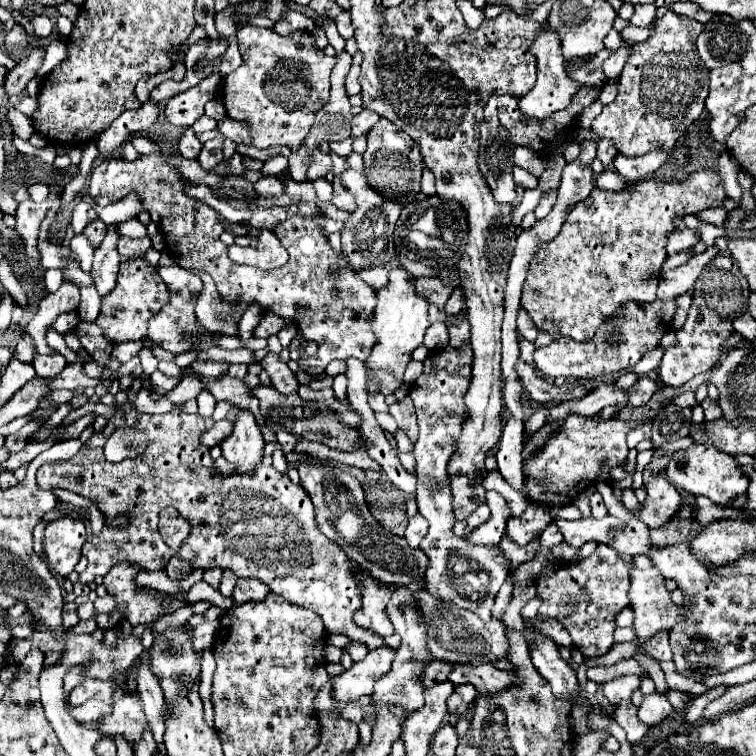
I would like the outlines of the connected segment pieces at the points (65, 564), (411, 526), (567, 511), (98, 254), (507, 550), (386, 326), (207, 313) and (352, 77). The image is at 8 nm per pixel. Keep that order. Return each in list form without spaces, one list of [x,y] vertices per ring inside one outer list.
[[[62,516],[46,526],[46,560],[60,576],[68,576],[80,560],[80,548],[86,540],[86,528],[80,520]]]
[[[416,514],[414,518],[410,518],[408,522],[408,528],[404,532],[404,538],[408,542],[410,548],[420,548],[420,540],[424,538],[424,532],[428,530],[428,522],[424,520],[424,516]]]
[[[569,504],[568,506],[561,506],[561,507],[554,507],[551,510],[552,518],[554,517],[560,517],[566,520],[580,520],[582,519],[582,514],[578,510],[578,508],[573,505]]]
[[[108,226],[106,238],[100,244],[100,248],[94,252],[94,264],[92,264],[92,278],[96,284],[96,290],[100,292],[100,296],[108,294],[114,284],[116,284],[116,274],[118,274],[118,264],[120,264],[120,254],[116,250],[116,242],[118,242],[120,234],[116,232],[116,226]]]
[[[502,536],[502,550],[504,550],[504,556],[510,560],[510,570],[514,570],[516,566],[520,566],[522,562],[528,562],[528,560],[532,560],[534,558],[534,552],[536,552],[536,548],[540,546],[540,542],[538,540],[534,540],[534,542],[530,542],[528,546],[518,546],[516,542],[512,542],[508,536]]]
[[[394,268],[388,274],[390,282],[378,290],[378,306],[374,310],[374,322],[372,322],[372,330],[378,338],[378,344],[372,348],[368,360],[366,360],[366,368],[370,370],[390,370],[398,380],[402,380],[406,364],[410,362],[410,354],[416,346],[422,344],[424,340],[424,332],[430,326],[428,320],[428,300],[422,298],[416,292],[414,280],[410,278],[410,272],[406,268]]]
[[[202,274],[202,282],[204,282],[204,290],[196,302],[196,316],[198,316],[198,322],[212,330],[212,332],[222,332],[222,334],[228,334],[228,336],[238,336],[240,330],[238,330],[238,324],[234,320],[220,320],[219,314],[230,314],[233,308],[220,300],[220,294],[216,292],[216,286],[214,286],[214,280],[208,276],[208,274]]]
[[[356,52],[356,56],[352,58],[352,68],[346,76],[346,92],[349,96],[360,94],[361,87],[358,84],[358,76],[360,76],[360,64],[362,64],[362,54]]]

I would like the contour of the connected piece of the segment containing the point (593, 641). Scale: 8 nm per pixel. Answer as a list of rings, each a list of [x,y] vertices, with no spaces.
[[[598,544],[590,558],[556,566],[548,576],[538,576],[536,596],[542,598],[538,614],[546,614],[548,618],[562,622],[586,658],[606,654],[614,644],[614,618],[622,608],[630,604],[628,570],[628,564],[614,552],[612,546]]]

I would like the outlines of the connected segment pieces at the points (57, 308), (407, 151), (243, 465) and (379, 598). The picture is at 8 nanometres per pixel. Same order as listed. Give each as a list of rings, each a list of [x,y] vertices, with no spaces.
[[[64,282],[58,292],[48,294],[40,300],[40,306],[34,318],[26,326],[26,332],[32,336],[36,344],[36,352],[54,354],[54,350],[46,342],[46,330],[62,312],[78,310],[78,304],[80,304],[80,292],[78,292],[78,286],[72,282]]]
[[[386,118],[378,120],[366,138],[368,138],[368,148],[362,156],[364,156],[364,176],[368,184],[372,184],[372,188],[376,188],[376,192],[384,196],[396,196],[396,198],[408,196],[404,202],[414,202],[422,190],[420,176],[424,168],[420,148],[416,146],[416,142],[412,142],[410,136],[406,136],[406,132],[396,128]]]
[[[238,410],[232,434],[222,442],[222,456],[234,466],[232,474],[252,474],[264,452],[264,438],[250,410]]]
[[[356,570],[356,576],[364,588],[362,608],[356,610],[356,616],[354,616],[356,624],[372,632],[378,632],[380,636],[394,634],[392,622],[386,618],[386,598],[390,598],[390,592],[382,588],[380,580],[372,578],[364,570]]]

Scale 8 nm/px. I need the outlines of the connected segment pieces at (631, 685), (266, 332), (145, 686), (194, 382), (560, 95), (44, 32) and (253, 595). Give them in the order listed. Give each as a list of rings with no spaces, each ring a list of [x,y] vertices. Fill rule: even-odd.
[[[624,676],[624,678],[616,678],[612,682],[602,684],[602,690],[612,704],[618,704],[620,700],[630,700],[634,690],[640,688],[640,682],[642,682],[640,676]]]
[[[264,312],[260,322],[258,322],[258,326],[254,328],[252,336],[254,338],[268,338],[268,336],[278,334],[280,330],[284,330],[288,326],[296,326],[298,328],[296,320],[280,320],[280,316],[272,316],[272,312]]]
[[[142,666],[138,672],[138,690],[140,698],[144,704],[144,714],[148,716],[148,726],[154,734],[154,740],[158,744],[164,742],[164,718],[162,718],[162,706],[164,706],[164,696],[158,678],[148,672],[148,666]]]
[[[186,376],[182,378],[182,382],[170,392],[170,400],[174,404],[184,404],[190,398],[196,398],[200,392],[204,390],[204,382],[200,378],[194,376]]]
[[[544,24],[544,32],[534,40],[532,52],[538,58],[538,80],[536,80],[534,88],[526,96],[520,98],[518,106],[520,106],[520,112],[522,112],[524,118],[546,120],[548,116],[566,108],[572,102],[572,96],[576,92],[580,92],[580,84],[576,84],[576,80],[568,78],[564,58],[562,58],[562,52],[560,52],[560,40],[558,40],[556,32],[550,30],[548,24]]]
[[[36,14],[34,18],[32,18],[32,28],[34,28],[34,34],[36,36],[40,36],[40,38],[46,38],[46,36],[50,36],[52,34],[52,22],[46,18],[46,16],[42,16],[42,14]]]
[[[238,578],[232,598],[234,598],[234,606],[238,606],[248,600],[266,600],[268,594],[272,594],[272,590],[268,590],[264,582],[256,578]]]

